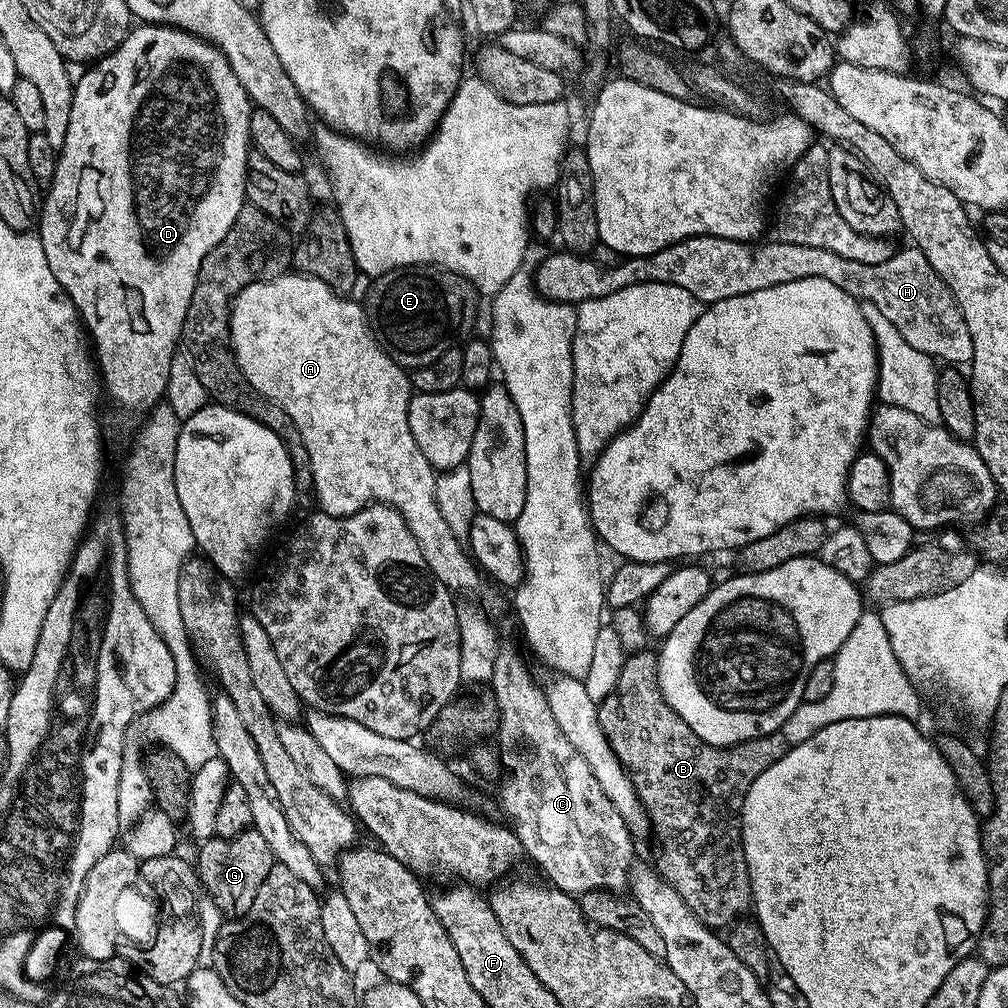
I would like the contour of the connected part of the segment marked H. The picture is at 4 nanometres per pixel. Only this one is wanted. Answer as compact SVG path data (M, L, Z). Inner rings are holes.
M687 236L676 244L667 244L662 250L654 254L642 257L621 258L614 266L600 265L591 258L583 258L581 255L558 250L554 256L548 257L534 272L534 287L545 300L557 300L560 304L579 306L586 300L600 298L606 294L614 294L614 290L626 290L626 286L638 286L646 282L662 282L682 286L701 305L707 306L714 302L722 302L726 298L734 298L738 294L748 294L754 290L764 290L766 286L782 286L782 282L798 282L798 278L826 278L834 286L838 286L840 292L845 292L849 298L855 298L860 302L867 302L878 306L886 322L914 346L922 354L935 358L948 366L968 366L972 363L974 354L974 342L970 338L970 330L962 318L956 299L952 297L952 291L946 286L946 282L930 266L926 254L915 246L907 246L901 252L893 251L886 262L877 264L863 264L850 258L842 258L842 254L834 254L834 250L826 250L818 246L798 246L785 240L769 239L769 244L764 242L748 243L739 240L727 240L717 236Z

